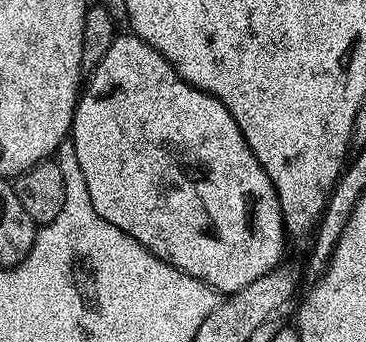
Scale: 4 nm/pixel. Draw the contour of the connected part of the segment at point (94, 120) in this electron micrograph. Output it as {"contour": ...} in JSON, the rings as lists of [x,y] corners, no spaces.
{"contour":[[[118,33],[115,44],[107,48],[107,56],[103,56],[103,60],[99,60],[99,64],[88,75],[73,113],[72,142],[71,153],[79,156],[79,168],[83,168],[83,180],[87,180],[87,192],[91,196],[95,212],[99,212],[99,216],[103,216],[107,224],[127,232],[127,236],[143,244],[143,248],[147,248],[167,264],[187,272],[187,276],[195,276],[195,280],[203,280],[203,284],[227,295],[235,293],[239,288],[247,288],[247,284],[259,280],[259,276],[269,274],[282,265],[281,257],[285,254],[287,235],[277,189],[271,176],[267,176],[263,164],[259,164],[255,152],[251,152],[243,132],[239,132],[239,124],[219,99],[184,82],[175,68],[171,68],[169,61],[136,34]]]}

